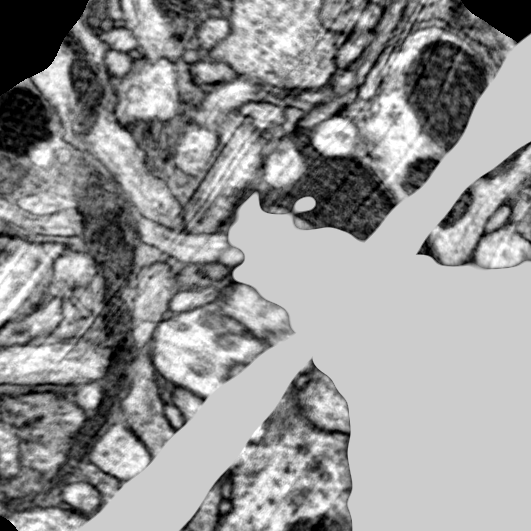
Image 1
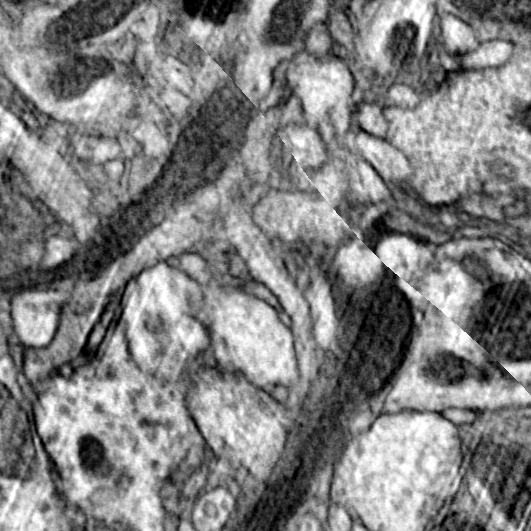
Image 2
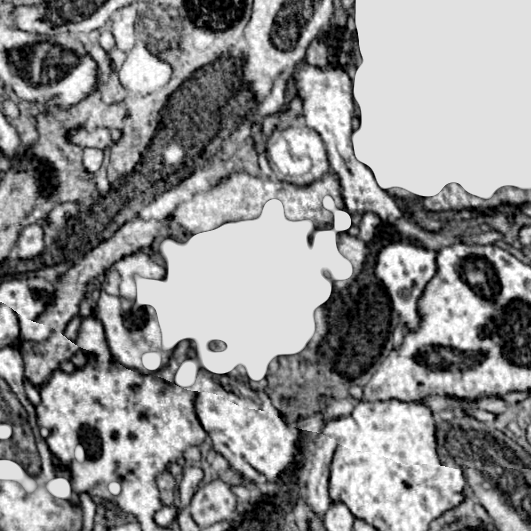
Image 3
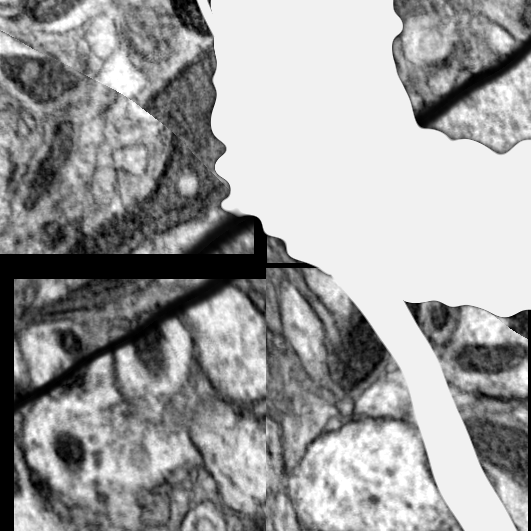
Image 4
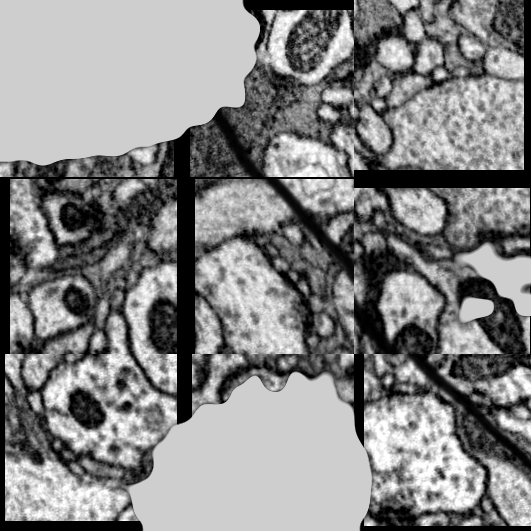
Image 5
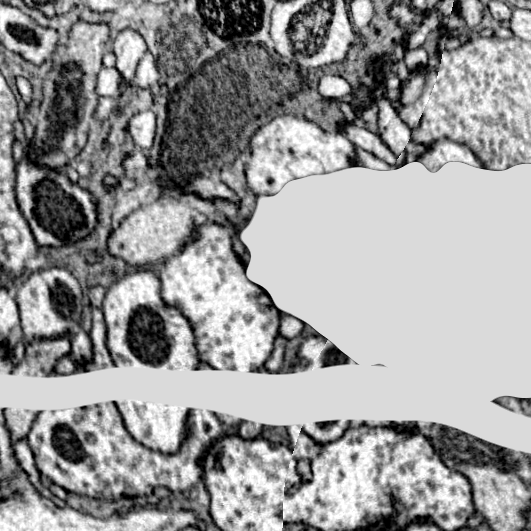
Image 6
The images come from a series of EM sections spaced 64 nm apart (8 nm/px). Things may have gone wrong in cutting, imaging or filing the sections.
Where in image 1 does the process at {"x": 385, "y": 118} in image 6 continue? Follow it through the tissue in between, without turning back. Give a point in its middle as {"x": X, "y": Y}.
{"x": 208, "y": 71}

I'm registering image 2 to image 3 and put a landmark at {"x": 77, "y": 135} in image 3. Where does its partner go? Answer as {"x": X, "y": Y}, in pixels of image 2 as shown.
{"x": 97, "y": 148}

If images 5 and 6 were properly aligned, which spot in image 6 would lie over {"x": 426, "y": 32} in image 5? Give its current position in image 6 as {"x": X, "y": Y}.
{"x": 441, "y": 21}

